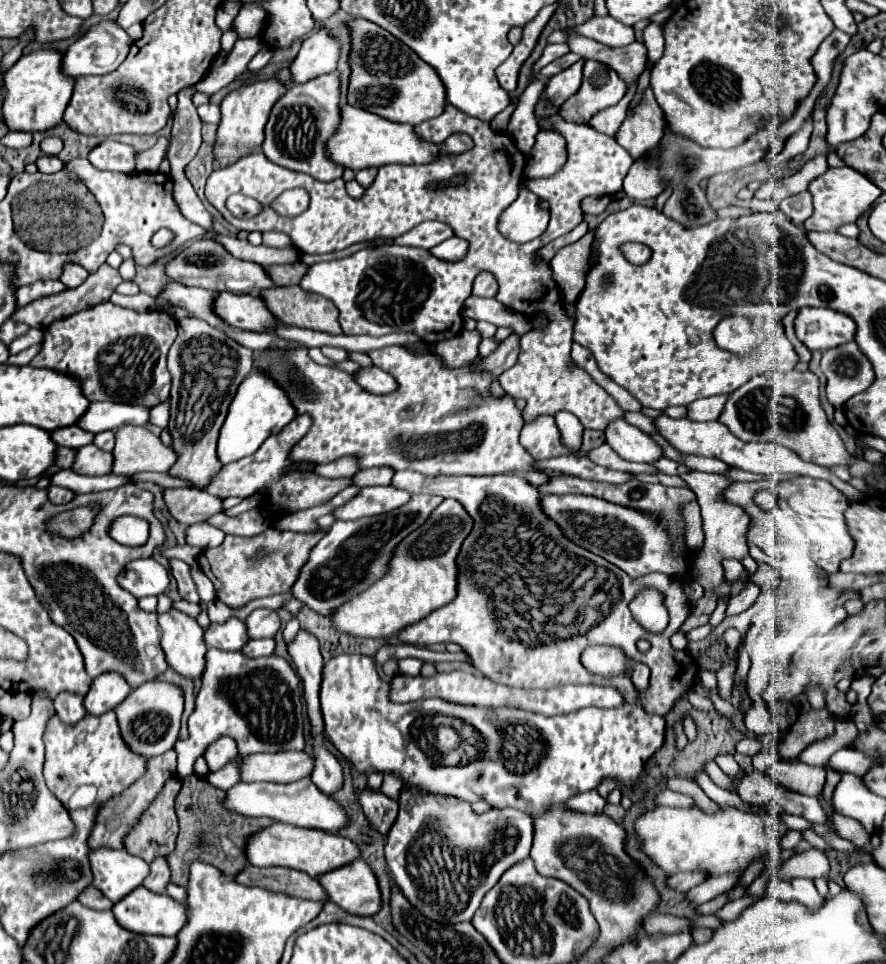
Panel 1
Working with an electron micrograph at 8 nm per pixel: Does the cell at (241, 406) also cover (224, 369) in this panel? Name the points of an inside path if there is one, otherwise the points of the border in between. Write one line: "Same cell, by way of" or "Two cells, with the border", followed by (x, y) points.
Two cells, with the border (222, 466), (216, 451), (218, 437), (227, 417), (229, 406), (237, 393), (237, 388), (254, 367)

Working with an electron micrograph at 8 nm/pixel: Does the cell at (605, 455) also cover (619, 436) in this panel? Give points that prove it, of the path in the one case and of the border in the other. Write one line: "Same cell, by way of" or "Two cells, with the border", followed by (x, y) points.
Two cells, with the border (606, 441), (626, 461), (651, 463)

